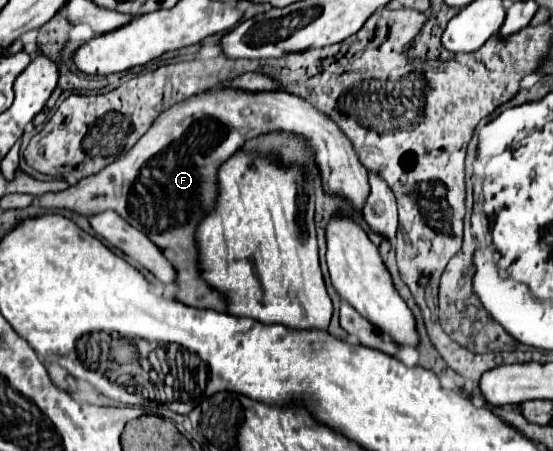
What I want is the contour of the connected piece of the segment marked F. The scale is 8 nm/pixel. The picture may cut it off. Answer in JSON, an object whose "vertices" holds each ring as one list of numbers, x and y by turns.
{"vertices":[[245,72,237,78,231,78,229,82,221,82,211,90,219,92,203,92,165,110,153,122,153,126,139,138,139,142,131,150,123,152,113,164,69,186,69,190,41,196,41,206,69,208,83,216,95,212,99,214,103,210,115,210,123,220,141,230,173,264,177,272,175,298,179,302,193,308,213,306,213,310,221,312,225,310,225,300,219,292,209,288,199,278,195,226,199,226,201,218,211,210,215,202,217,170,221,162,225,162,231,154,243,148,247,140,273,130,285,130,303,134,311,144,317,144,319,154,323,154,323,160,317,160,317,164,321,168,323,186,329,194,343,194,351,200,351,204,357,210,361,210,361,206,365,204,363,216,369,228,373,228,377,234,385,238,395,238,395,196,377,172,369,172,367,184,367,170,359,162,359,156,355,154,351,140,337,126,337,122,333,122,329,116,325,116,309,102,285,92,277,92,285,90,285,86,261,72]]}

